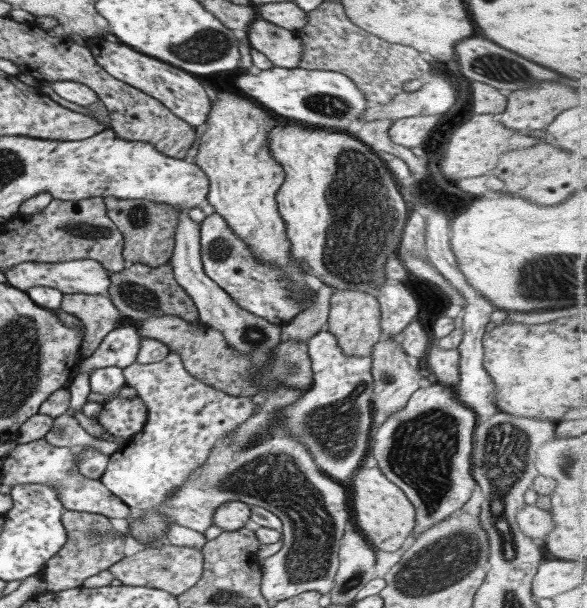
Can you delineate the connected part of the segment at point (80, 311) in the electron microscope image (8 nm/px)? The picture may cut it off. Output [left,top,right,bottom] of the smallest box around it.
[60,294,121,358]

